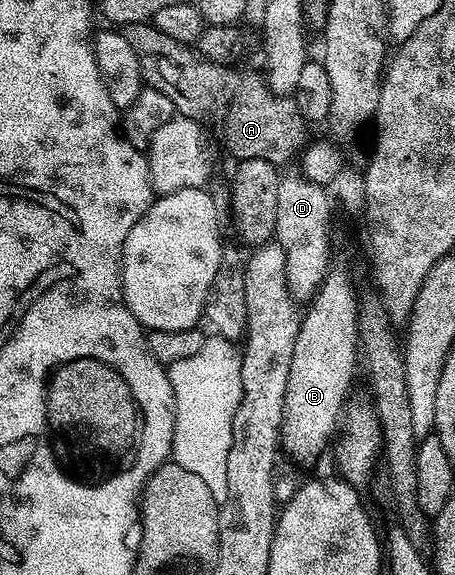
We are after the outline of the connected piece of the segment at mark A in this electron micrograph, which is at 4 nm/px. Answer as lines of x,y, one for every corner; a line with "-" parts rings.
151,22
133,23
125,26
123,32
134,48
134,57
138,57
145,84
170,97
179,114
204,121
207,115
216,115
221,110
220,135
233,160
261,159
283,165
303,152
310,139
309,128
298,113
295,98
275,95
261,76
259,79
248,71
239,75
231,71
231,66
210,61
189,44
166,37

